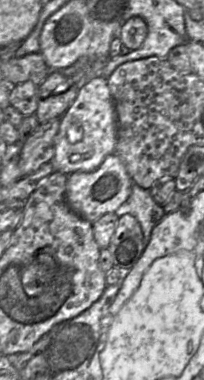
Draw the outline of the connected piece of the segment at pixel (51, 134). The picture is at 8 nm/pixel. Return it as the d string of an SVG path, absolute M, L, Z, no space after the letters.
M61 117L39 124L34 133L22 143L18 167L21 176L37 171L54 156L54 140L59 131Z

